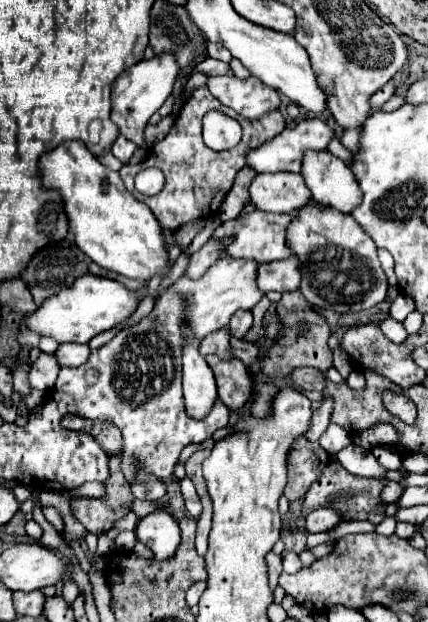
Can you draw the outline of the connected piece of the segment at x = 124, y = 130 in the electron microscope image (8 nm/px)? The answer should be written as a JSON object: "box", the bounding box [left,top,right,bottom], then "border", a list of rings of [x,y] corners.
{"box":[111,54,180,150],"border":[[[160,54],[124,70],[112,86],[111,120],[114,120],[114,124],[120,128],[122,136],[132,140],[142,150],[146,150],[144,128],[148,124],[148,118],[166,102],[166,98],[170,98],[178,72],[180,70],[178,62],[174,62],[174,54]]]}

